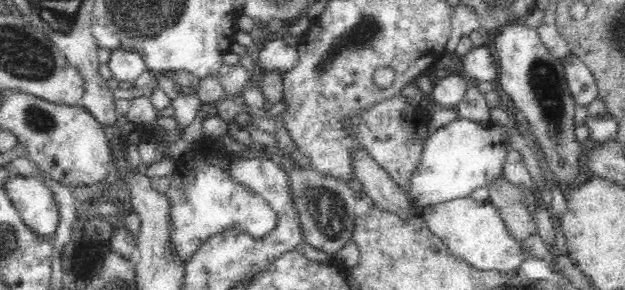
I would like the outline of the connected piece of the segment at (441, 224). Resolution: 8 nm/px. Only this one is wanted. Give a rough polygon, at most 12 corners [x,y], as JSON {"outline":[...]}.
{"outline":[[495,204],[424,207],[430,231],[475,269],[518,273],[522,242]]}

